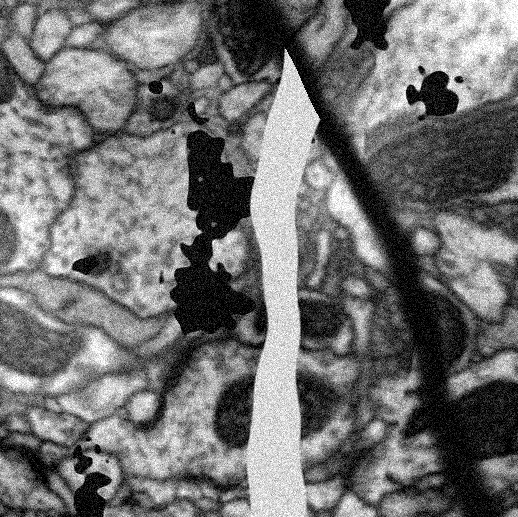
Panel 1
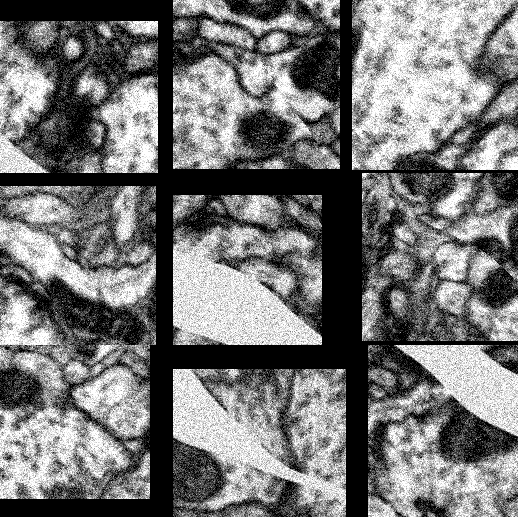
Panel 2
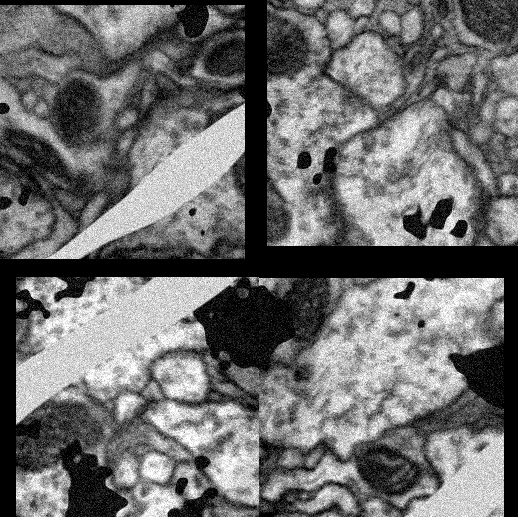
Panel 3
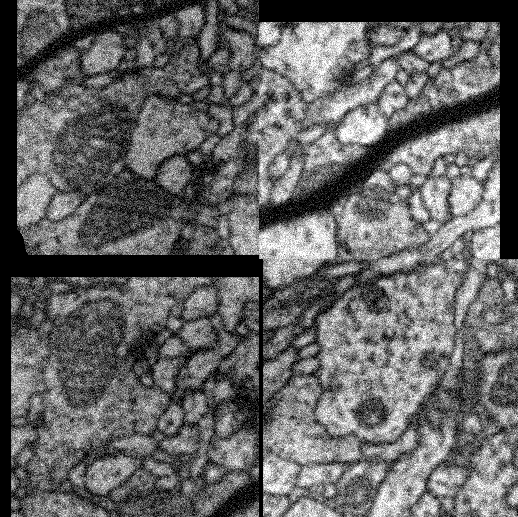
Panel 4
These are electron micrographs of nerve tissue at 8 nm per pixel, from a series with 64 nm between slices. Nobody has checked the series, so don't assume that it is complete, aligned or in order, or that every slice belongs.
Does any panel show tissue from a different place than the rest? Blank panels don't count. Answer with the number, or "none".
4

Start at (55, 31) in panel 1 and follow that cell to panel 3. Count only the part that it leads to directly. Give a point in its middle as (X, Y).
(341, 31)

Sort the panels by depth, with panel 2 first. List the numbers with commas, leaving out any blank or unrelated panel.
2, 3, 1

